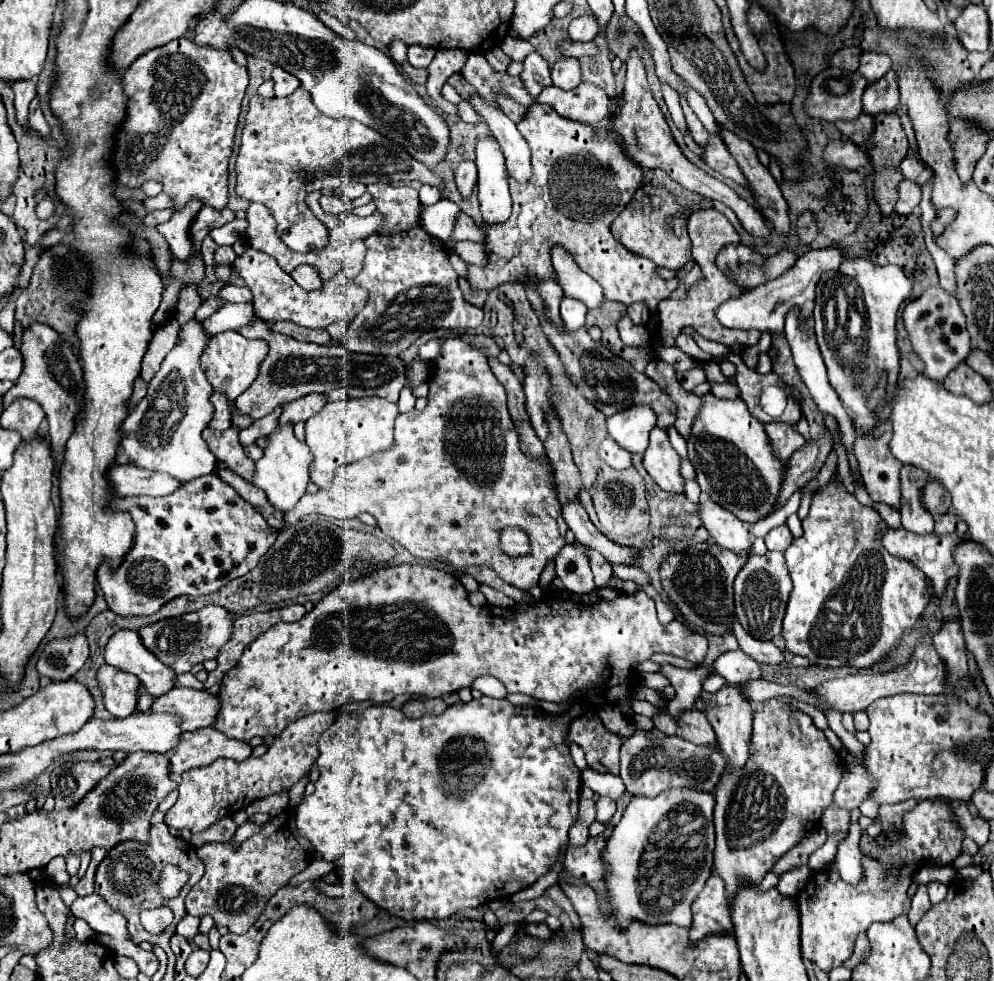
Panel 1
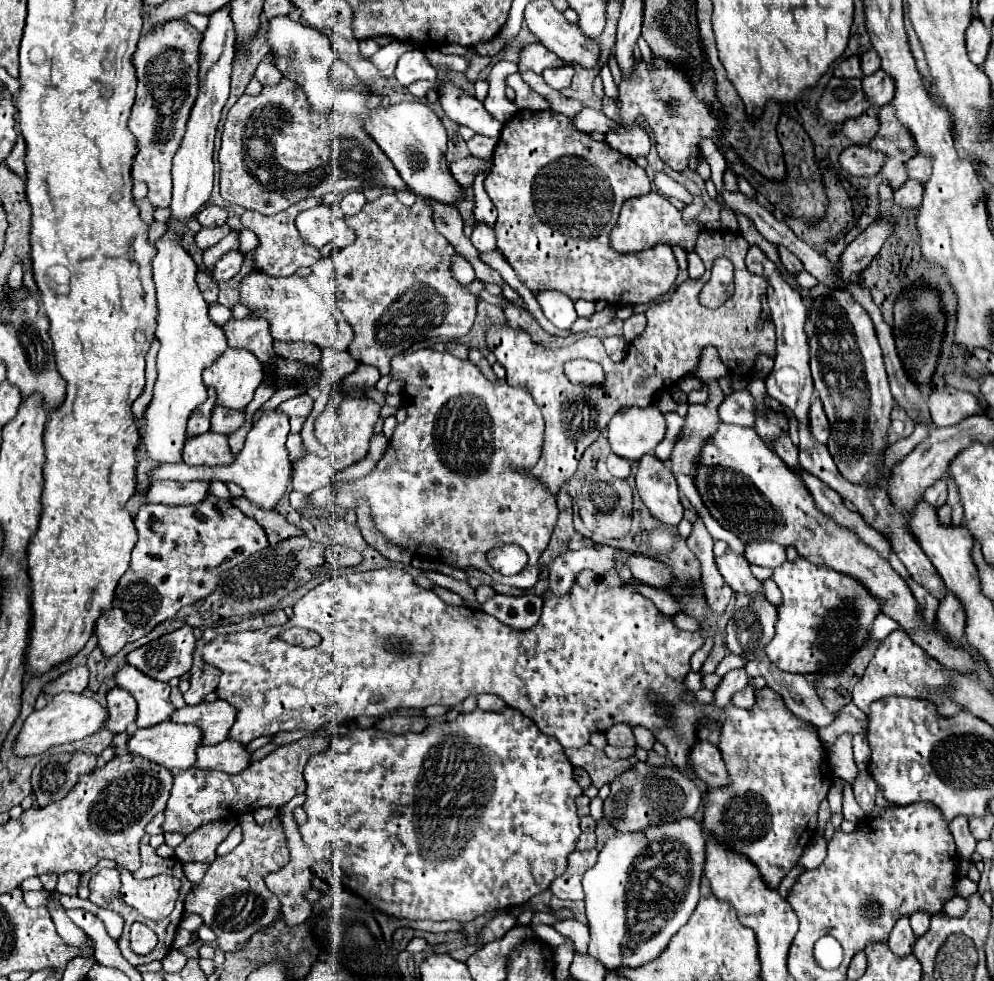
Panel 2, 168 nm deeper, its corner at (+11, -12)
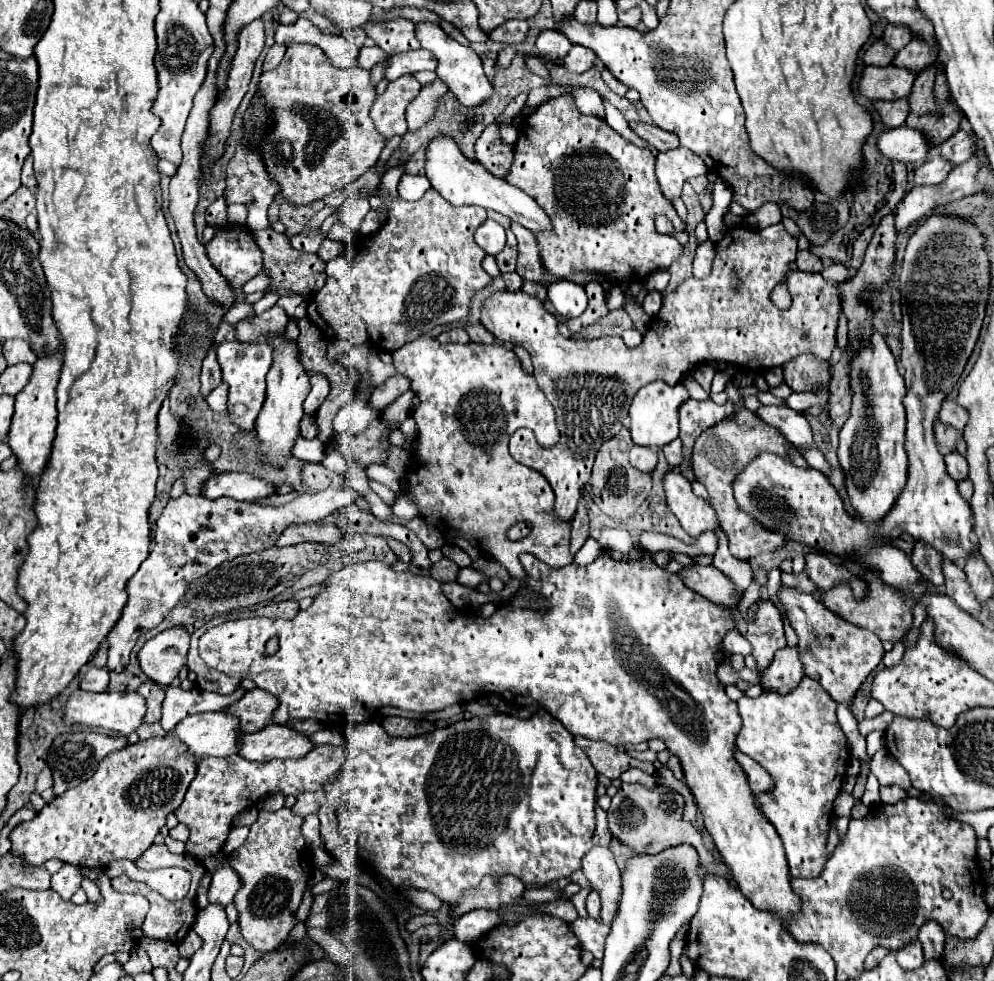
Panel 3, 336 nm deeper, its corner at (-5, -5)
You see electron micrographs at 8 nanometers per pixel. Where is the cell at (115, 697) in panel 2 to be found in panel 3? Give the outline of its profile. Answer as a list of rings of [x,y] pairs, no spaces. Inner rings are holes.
[[[144,682],[138,690],[136,690],[140,696],[144,696],[146,700],[146,716],[144,716],[144,722],[158,722],[160,720],[160,704],[164,700],[164,690],[160,690],[158,684],[154,682]]]

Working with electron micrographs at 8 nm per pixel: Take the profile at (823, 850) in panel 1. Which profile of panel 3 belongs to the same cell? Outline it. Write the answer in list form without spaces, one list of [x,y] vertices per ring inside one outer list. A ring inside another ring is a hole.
[[[840,794],[838,798],[836,798],[836,802],[834,802],[834,814],[836,816],[846,816],[846,818],[850,818],[850,810],[852,810],[852,806],[856,804],[856,800],[852,798],[852,794]]]

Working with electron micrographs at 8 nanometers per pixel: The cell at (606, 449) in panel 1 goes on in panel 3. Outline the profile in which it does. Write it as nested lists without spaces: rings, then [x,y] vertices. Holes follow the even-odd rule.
[[[632,446],[630,448],[630,464],[638,468],[640,472],[652,472],[656,466],[656,452],[652,448],[644,446]]]

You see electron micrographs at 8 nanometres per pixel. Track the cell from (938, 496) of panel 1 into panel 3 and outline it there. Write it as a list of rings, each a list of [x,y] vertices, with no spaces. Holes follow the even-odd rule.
[[[958,452],[944,456],[944,460],[946,460],[948,474],[950,474],[956,482],[962,482],[964,478],[968,478],[968,464],[966,464],[966,460],[964,460]]]

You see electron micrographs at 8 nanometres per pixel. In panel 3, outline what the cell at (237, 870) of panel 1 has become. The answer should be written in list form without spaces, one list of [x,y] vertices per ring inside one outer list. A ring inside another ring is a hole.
[[[280,808],[276,812],[260,810],[258,820],[250,826],[250,834],[248,834],[244,846],[238,852],[228,854],[228,858],[226,858],[228,866],[238,872],[240,884],[242,884],[238,894],[234,896],[240,934],[258,952],[270,952],[270,950],[278,948],[280,944],[284,944],[290,930],[298,922],[296,912],[298,912],[298,906],[300,906],[300,900],[302,900],[302,894],[304,894],[304,888],[306,888],[306,882],[308,882],[310,870],[312,870],[310,852],[300,834],[300,826],[302,826],[302,818],[294,816],[290,808]]]

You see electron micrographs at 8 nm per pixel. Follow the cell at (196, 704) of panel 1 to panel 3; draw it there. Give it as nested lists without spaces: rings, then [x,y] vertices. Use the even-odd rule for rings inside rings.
[[[254,688],[246,692],[244,698],[234,702],[230,708],[224,708],[224,712],[238,718],[242,734],[252,734],[270,724],[274,708],[276,708],[276,698],[260,688]]]

